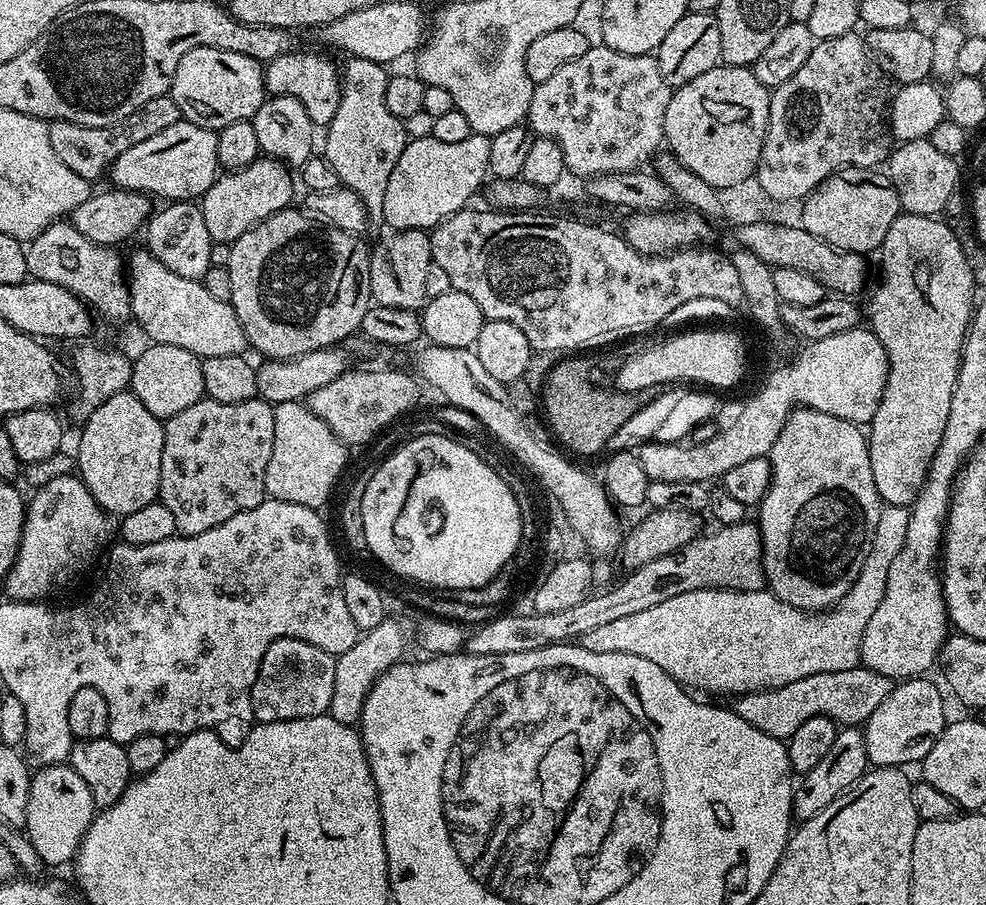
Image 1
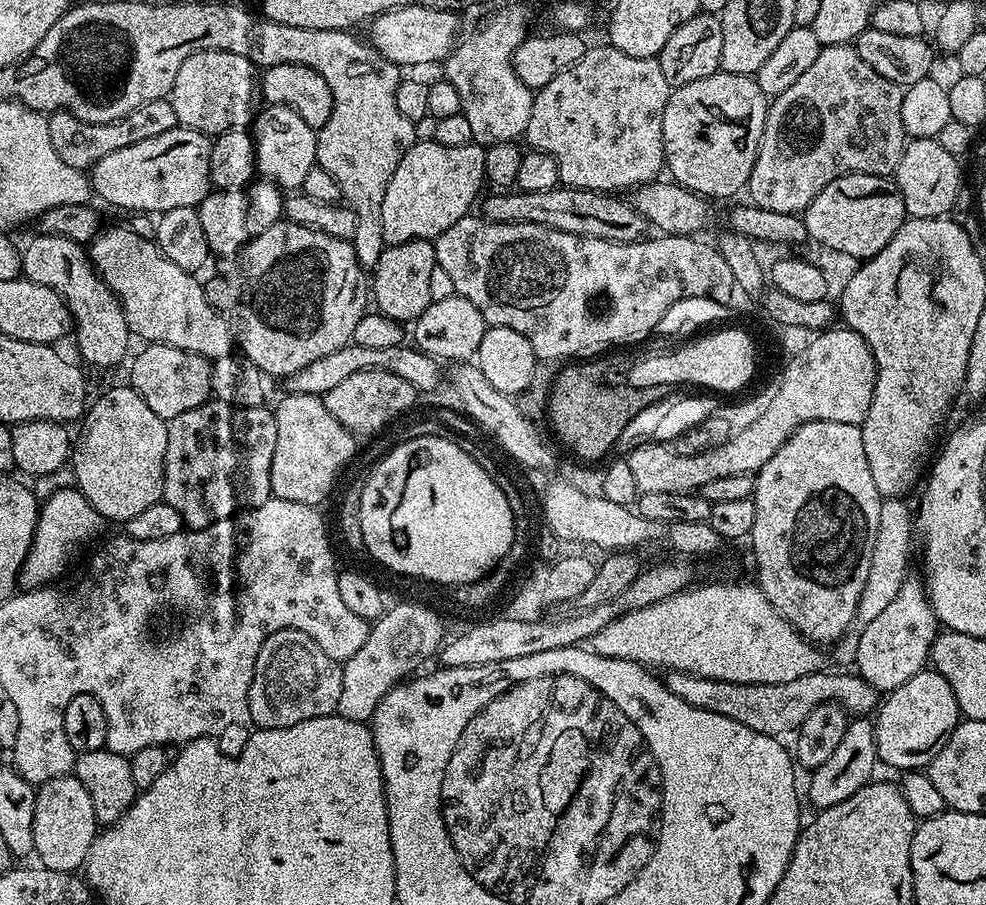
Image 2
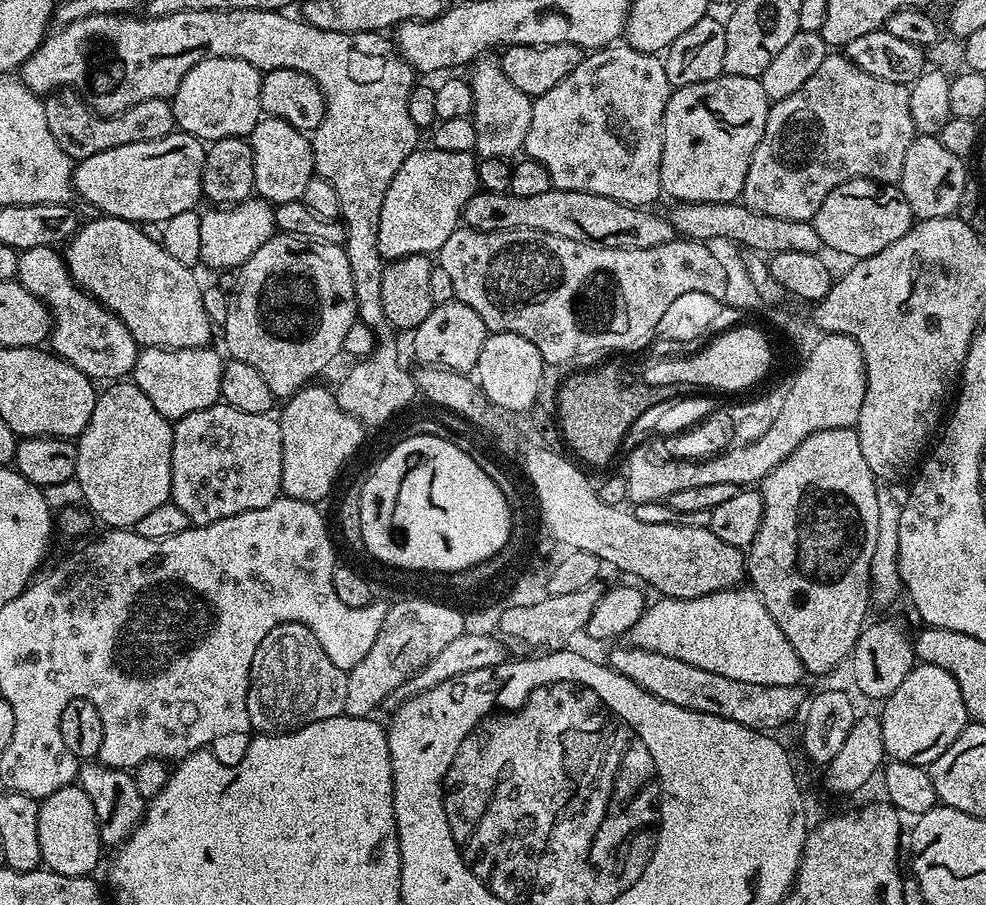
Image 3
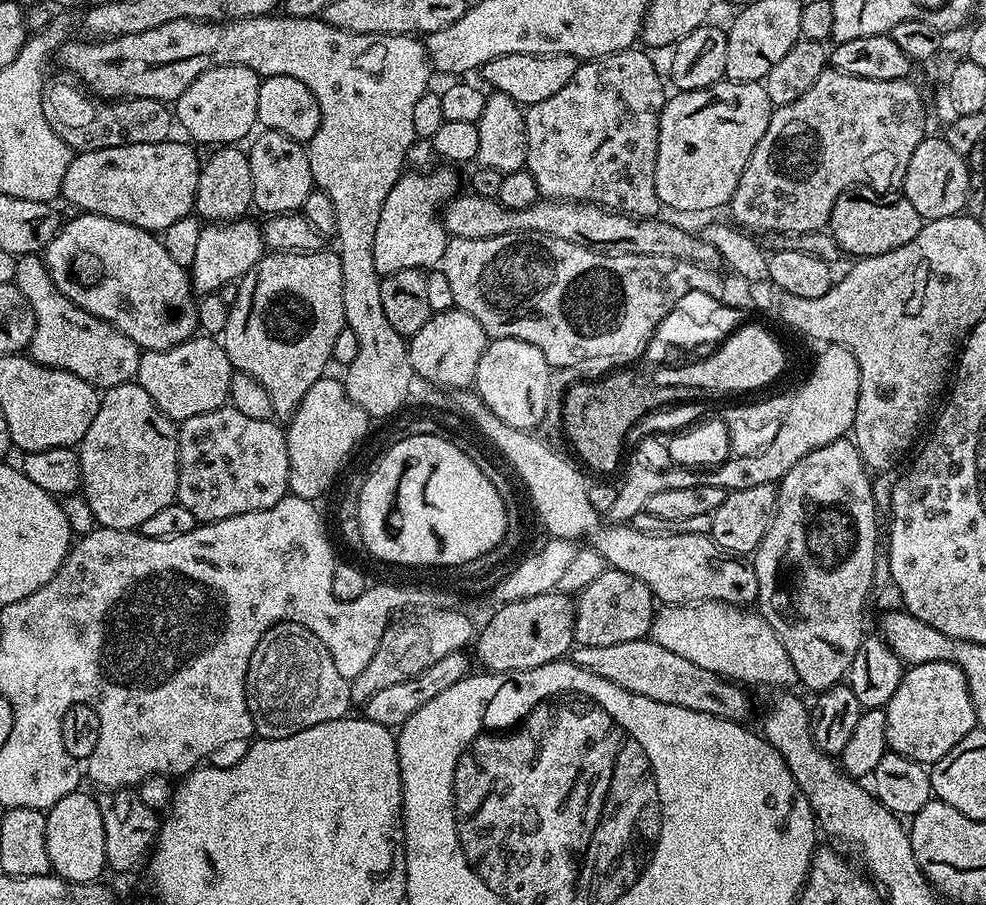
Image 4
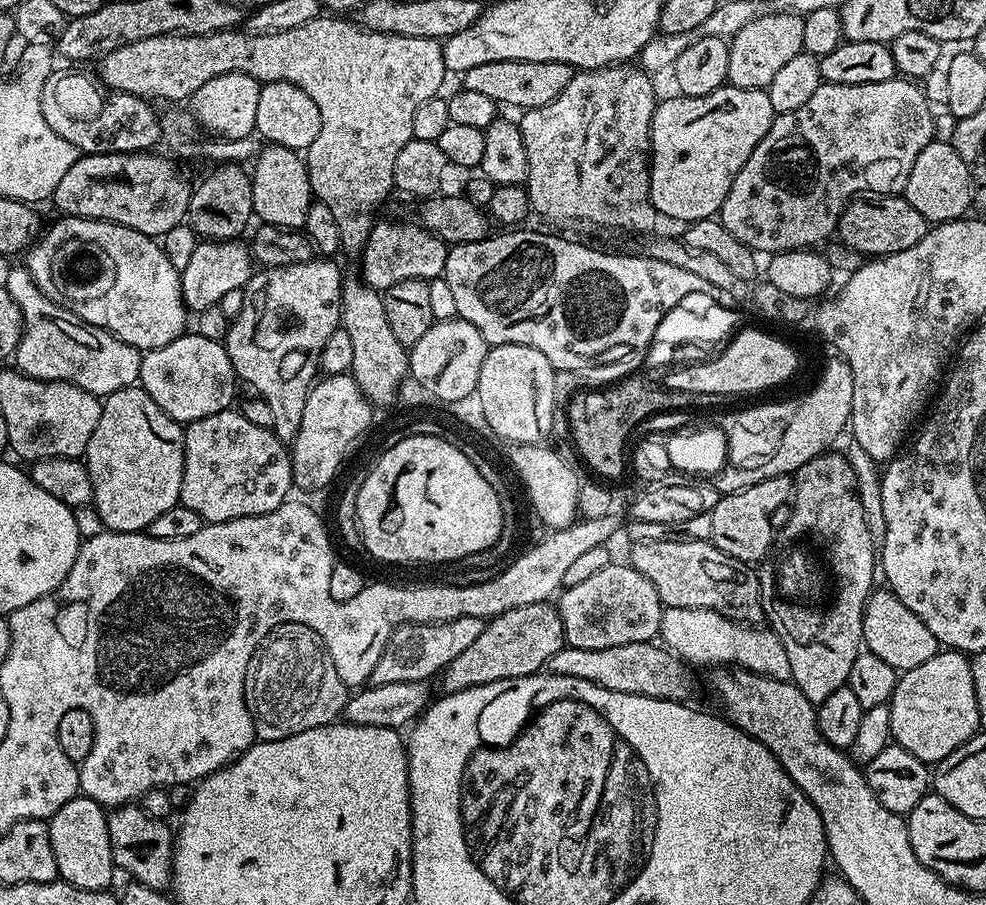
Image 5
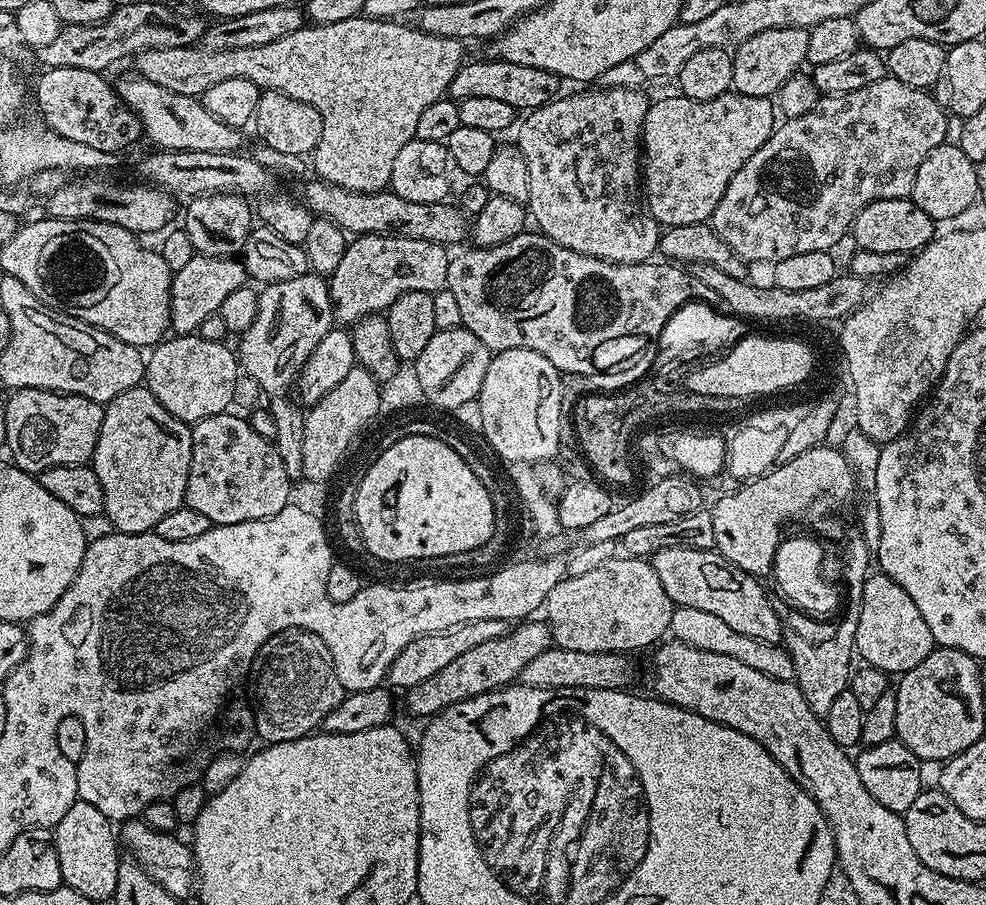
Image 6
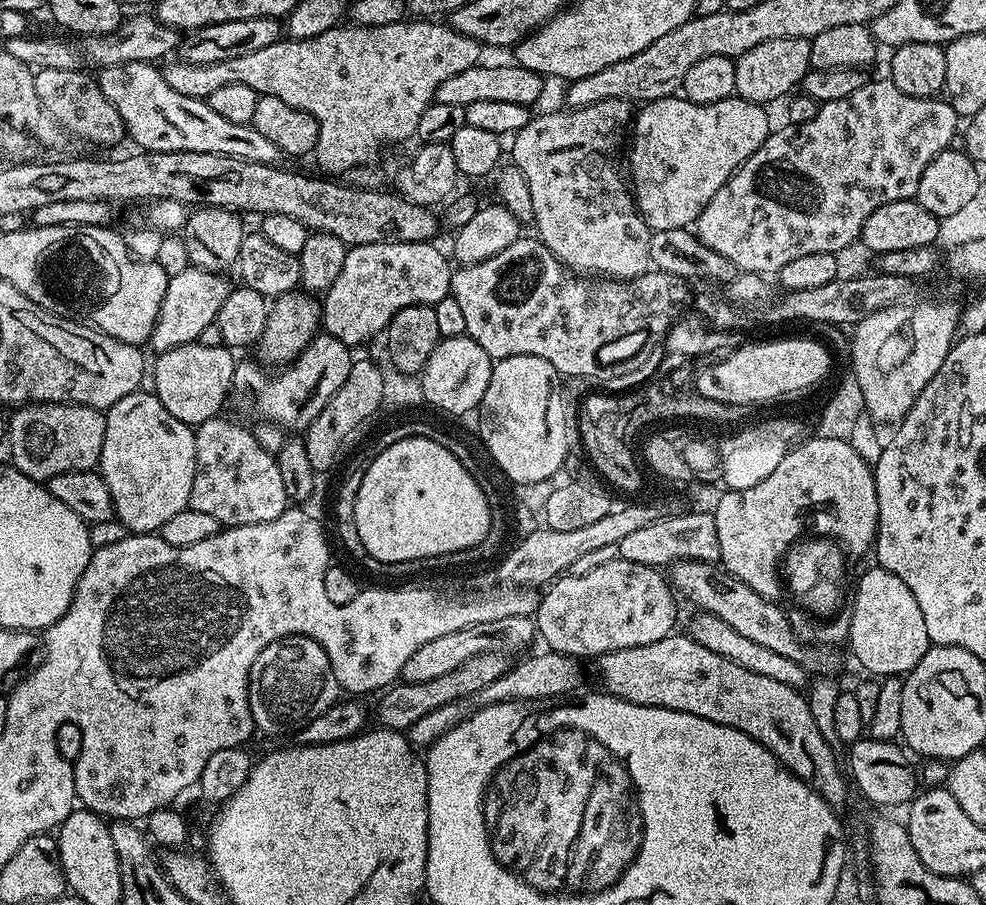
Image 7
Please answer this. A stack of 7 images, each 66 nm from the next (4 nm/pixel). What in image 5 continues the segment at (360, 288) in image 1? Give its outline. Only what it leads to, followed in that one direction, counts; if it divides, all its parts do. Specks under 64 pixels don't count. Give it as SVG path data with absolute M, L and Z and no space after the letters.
M313 258L306 262L298 262L297 264L284 264L280 268L264 268L253 274L244 288L244 305L241 312L230 320L228 325L228 337L222 342L225 350L230 354L230 362L234 366L237 377L241 381L244 380L252 387L251 391L255 395L261 396L262 399L270 406L270 410L274 417L274 426L271 428L273 434L282 441L283 444L291 445L292 439L298 434L298 426L302 426L302 410L306 406L306 398L310 394L312 385L318 379L320 372L320 355L326 346L326 341L330 339L330 334L334 334L334 330L341 327L340 323L340 293L342 291L342 275L340 276L340 268L336 265L337 261L332 258Z

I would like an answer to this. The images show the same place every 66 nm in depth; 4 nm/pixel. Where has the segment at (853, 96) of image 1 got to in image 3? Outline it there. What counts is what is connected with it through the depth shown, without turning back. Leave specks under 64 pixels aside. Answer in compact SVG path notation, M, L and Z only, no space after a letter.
M843 54L828 55L822 62L822 66L818 66L818 70L814 70L814 75L799 90L794 90L794 94L790 94L790 98L782 98L769 107L766 130L754 150L750 170L746 170L742 202L750 210L754 210L758 214L766 214L770 218L811 221L812 217L818 214L818 206L822 206L826 194L830 194L830 190L842 186L842 182L847 180L877 180L880 184L895 185L902 174L902 162L906 158L906 150L910 150L910 142L918 134L914 126L914 118L910 118L908 89L909 85L907 84L886 82L886 78L874 78L874 74L866 74L866 70L858 70L858 66L854 66Z

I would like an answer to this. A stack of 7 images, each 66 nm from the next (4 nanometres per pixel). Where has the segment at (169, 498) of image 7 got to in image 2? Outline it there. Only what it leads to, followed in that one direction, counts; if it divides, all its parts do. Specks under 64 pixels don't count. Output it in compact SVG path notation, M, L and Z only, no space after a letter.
M130 386L112 388L95 400L96 397L87 405L82 417L80 437L75 437L70 466L76 475L76 487L86 502L90 502L90 506L94 506L105 521L126 522L134 518L134 514L157 504L163 497L168 425L158 418L158 414L154 414L154 410L150 410L150 406L146 406L146 402L142 402L140 395Z

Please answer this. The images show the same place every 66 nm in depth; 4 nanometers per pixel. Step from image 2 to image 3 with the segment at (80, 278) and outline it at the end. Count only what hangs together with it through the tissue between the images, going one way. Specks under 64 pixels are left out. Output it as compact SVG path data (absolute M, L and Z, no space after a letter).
M34 246L20 252L16 279L52 313L50 348L55 355L82 370L94 382L120 382L131 373L138 351L135 338L109 308L72 283L63 255L55 247Z

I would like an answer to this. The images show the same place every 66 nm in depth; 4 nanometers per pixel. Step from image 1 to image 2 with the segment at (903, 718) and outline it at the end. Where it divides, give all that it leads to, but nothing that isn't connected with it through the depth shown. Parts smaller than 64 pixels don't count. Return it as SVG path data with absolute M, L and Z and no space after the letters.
M934 670L914 674L910 682L898 686L879 701L874 716L876 726L876 759L899 770L924 770L946 746L950 734L960 723L960 707L950 690L950 682Z

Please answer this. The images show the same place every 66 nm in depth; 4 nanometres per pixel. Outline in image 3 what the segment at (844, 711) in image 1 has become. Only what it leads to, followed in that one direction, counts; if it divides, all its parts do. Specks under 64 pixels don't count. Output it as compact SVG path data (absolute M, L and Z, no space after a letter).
M623 646L616 648L606 657L606 663L618 674L630 678L642 690L670 702L674 706L682 706L686 710L714 714L718 718L726 718L730 722L738 722L755 732L771 733L772 728L780 728L792 719L801 715L806 704L803 687L762 686L754 682L738 682L734 678L722 678L722 674L713 674L711 670L702 670L698 666L690 666L690 662L681 662L678 658L669 658L666 654L654 654L650 650Z

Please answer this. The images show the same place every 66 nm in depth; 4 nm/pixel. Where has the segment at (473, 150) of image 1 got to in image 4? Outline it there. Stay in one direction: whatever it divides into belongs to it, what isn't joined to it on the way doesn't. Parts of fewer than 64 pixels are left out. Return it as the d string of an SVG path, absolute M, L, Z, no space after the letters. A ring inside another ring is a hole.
M440 166L437 172L405 171L394 182L394 190L386 194L382 218L374 233L374 266L381 277L398 270L432 270L443 261L450 239L442 219L442 209L457 195L456 176L451 167ZM452 171L452 172L451 172Z

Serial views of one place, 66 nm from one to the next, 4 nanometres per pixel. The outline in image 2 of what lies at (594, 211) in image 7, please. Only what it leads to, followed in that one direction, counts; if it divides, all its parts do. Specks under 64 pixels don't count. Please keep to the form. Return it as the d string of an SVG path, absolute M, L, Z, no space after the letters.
M611 46L604 48L589 47L584 53L584 57L574 66L562 70L558 78L553 78L551 82L546 82L533 95L532 109L530 110L530 122L526 126L523 139L528 140L527 147L537 152L545 152L558 162L558 174L560 175L560 184L570 188L589 188L592 192L606 192L609 194L624 194L629 190L635 190L641 184L651 184L665 171L664 163L664 135L662 134L662 118L666 110L666 102L670 85L666 82L666 74L662 74L662 66L659 59L656 58L630 58L630 54L622 54L622 50Z

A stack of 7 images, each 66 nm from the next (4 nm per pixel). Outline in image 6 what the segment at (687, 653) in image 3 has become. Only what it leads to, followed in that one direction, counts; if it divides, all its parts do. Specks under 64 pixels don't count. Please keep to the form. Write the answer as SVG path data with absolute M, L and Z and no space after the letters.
M677 607L672 614L671 635L681 644L689 644L698 650L706 650L714 654L730 654L730 658L738 658L738 662L746 662L746 666L754 666L754 670L762 670L762 674L770 674L770 678L795 681L794 662L788 657L788 649L780 644L767 644L754 638L746 638L746 634L738 634L738 630L730 630L722 618L709 614L707 610Z

